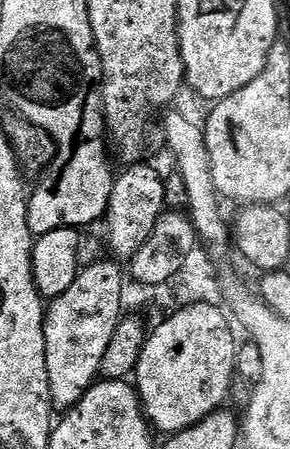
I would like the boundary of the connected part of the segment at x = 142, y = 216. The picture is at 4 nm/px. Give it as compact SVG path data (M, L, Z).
M146 163L138 164L136 167L129 167L125 174L116 178L113 186L113 194L109 200L109 212L107 214L107 222L109 221L109 245L107 241L107 249L109 249L114 258L132 259L136 257L139 247L143 247L143 243L147 243L147 239L151 235L151 231L155 231L155 223L159 223L161 214L166 212L164 201L165 183L162 174L157 174L151 166Z

